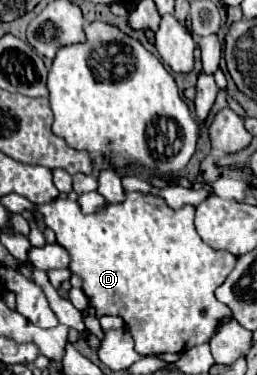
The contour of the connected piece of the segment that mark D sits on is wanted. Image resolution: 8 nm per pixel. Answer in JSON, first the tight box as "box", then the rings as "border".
{"box":[36,191,236,355],"border":[[[126,191],[124,195],[126,197],[122,203],[108,203],[106,207],[88,215],[84,215],[76,201],[70,199],[56,199],[52,203],[36,207],[36,211],[56,233],[58,245],[62,245],[70,253],[70,271],[82,277],[82,291],[94,307],[96,317],[122,317],[134,337],[136,351],[140,355],[182,353],[184,349],[190,349],[194,345],[208,343],[216,335],[220,319],[232,315],[232,311],[216,299],[214,291],[234,269],[236,257],[232,257],[232,253],[212,249],[200,239],[194,229],[194,205],[172,209],[160,195],[154,193]]]}

